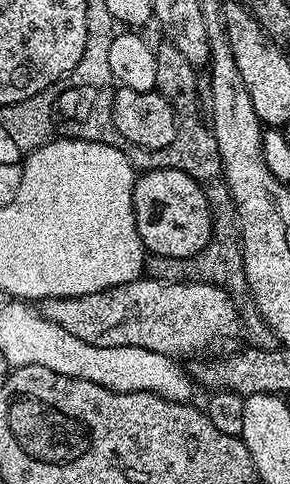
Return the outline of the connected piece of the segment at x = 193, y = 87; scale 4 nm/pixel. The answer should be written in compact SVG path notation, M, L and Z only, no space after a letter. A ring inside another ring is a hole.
M185 61L178 63L159 62L157 92L163 95L174 106L178 114L178 132L172 145L164 145L164 149L144 149L132 145L120 129L112 121L112 101L114 91L103 89L95 91L89 96L88 102L78 114L67 118L61 124L60 131L67 139L80 141L96 141L104 145L112 145L128 157L130 164L139 172L171 167L188 173L204 189L207 195L210 191L230 191L226 184L226 173L222 169L220 145L216 145L216 133L212 121L212 89L210 88L209 74L203 68L196 67ZM91 98L91 99L90 99Z

